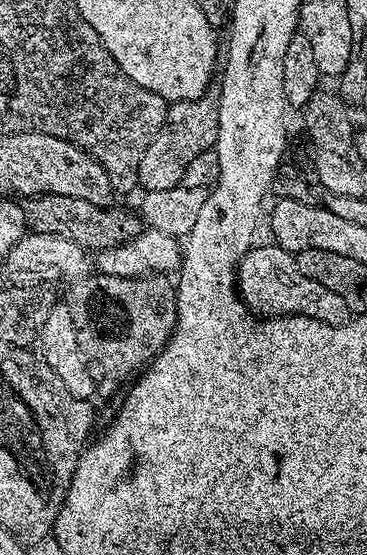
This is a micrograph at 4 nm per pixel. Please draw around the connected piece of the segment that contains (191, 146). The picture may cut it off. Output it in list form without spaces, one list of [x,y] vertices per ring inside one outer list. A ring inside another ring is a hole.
[[[205,93],[197,99],[183,99],[169,106],[162,129],[157,133],[156,139],[150,141],[138,165],[139,186],[144,191],[180,187],[186,165],[190,165],[190,161],[194,161],[198,153],[206,153],[215,148],[218,137],[218,108],[220,100],[212,93]]]

